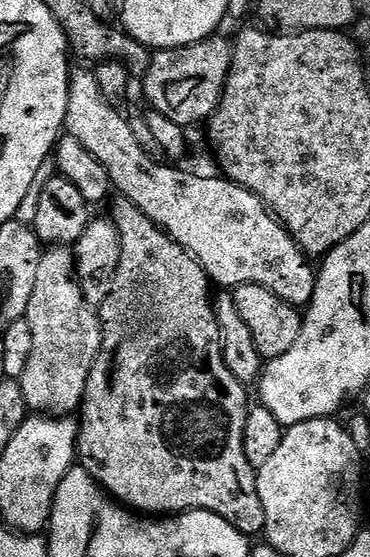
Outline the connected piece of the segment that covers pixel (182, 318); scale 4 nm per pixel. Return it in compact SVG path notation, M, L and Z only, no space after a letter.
M120 197L117 200L110 212L110 218L112 224L116 226L120 238L120 264L116 279L112 282L112 291L98 308L100 326L104 329L104 350L96 358L96 367L86 381L84 401L80 404L78 412L80 432L76 438L76 453L79 466L84 467L86 473L90 473L90 477L95 479L113 500L119 501L125 508L131 509L133 512L147 513L152 517L172 517L185 511L209 511L222 516L227 523L232 523L243 535L255 537L257 534L259 536L264 530L264 510L256 488L257 468L252 467L246 461L244 449L244 430L246 429L246 417L250 410L249 388L236 380L234 373L230 373L224 364L220 327L216 324L214 299L213 296L208 296L209 277L198 260L192 258L189 251L173 242L129 199Z

